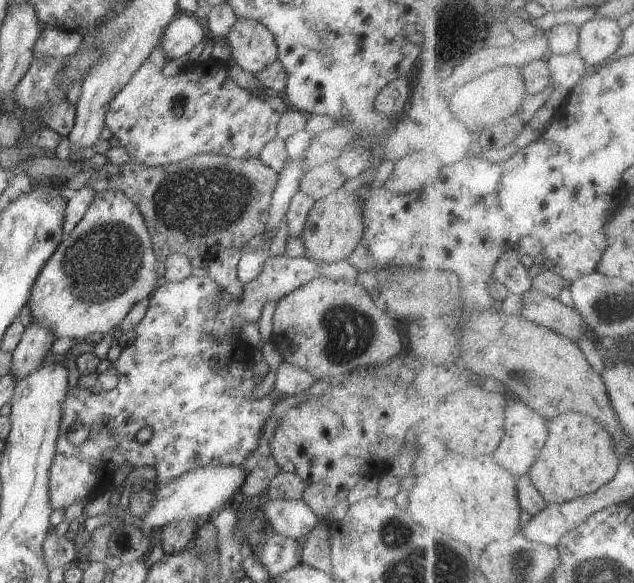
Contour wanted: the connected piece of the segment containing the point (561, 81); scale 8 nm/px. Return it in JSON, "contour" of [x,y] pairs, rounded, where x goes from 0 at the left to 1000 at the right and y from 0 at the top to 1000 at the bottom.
{"contour":[[[916,87],[891,94],[874,93],[866,108],[875,148],[866,180],[880,189],[886,178],[897,175],[901,158],[927,127],[929,110]]]}

